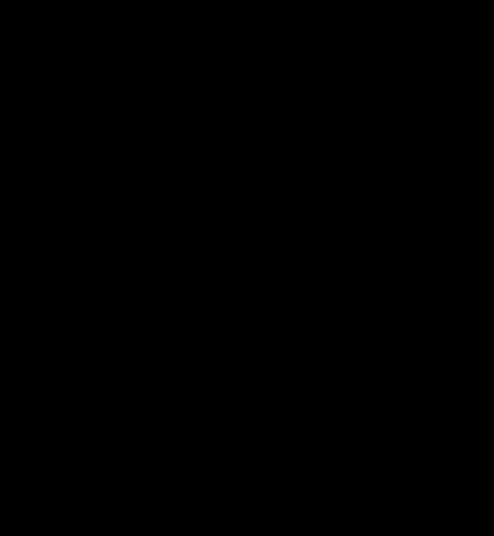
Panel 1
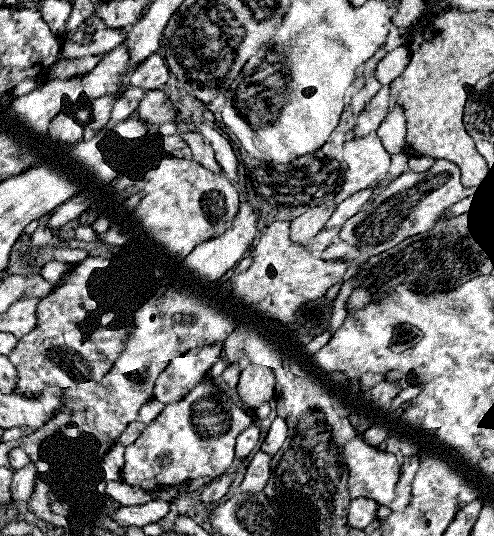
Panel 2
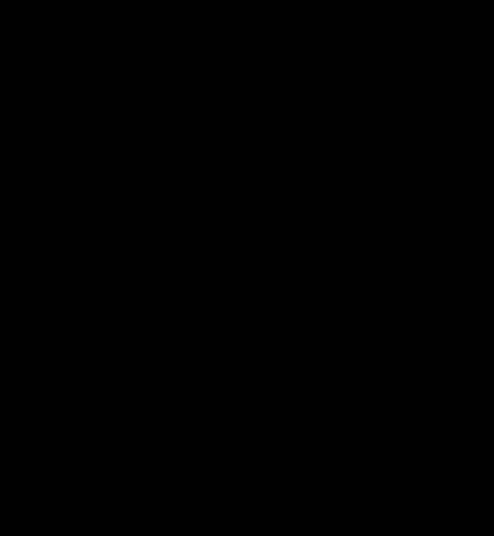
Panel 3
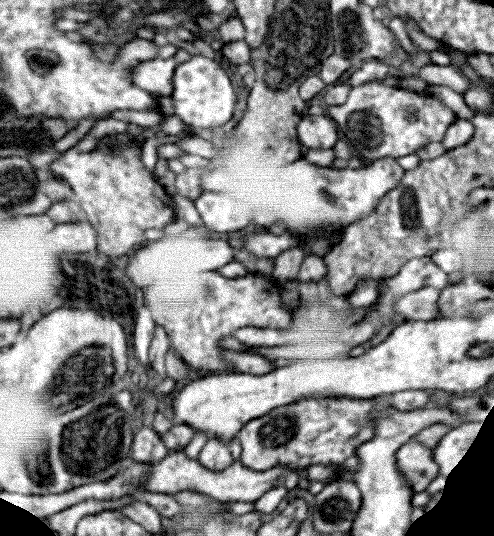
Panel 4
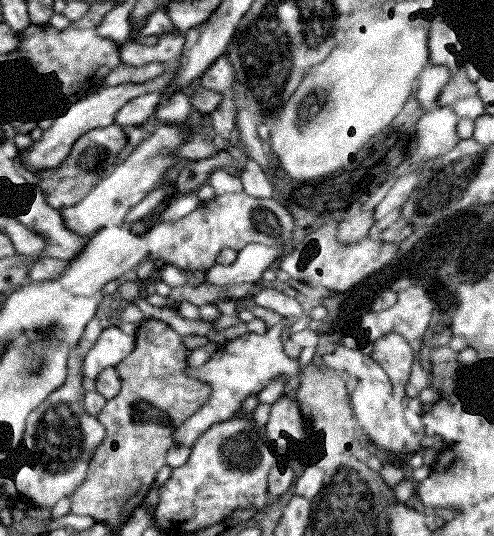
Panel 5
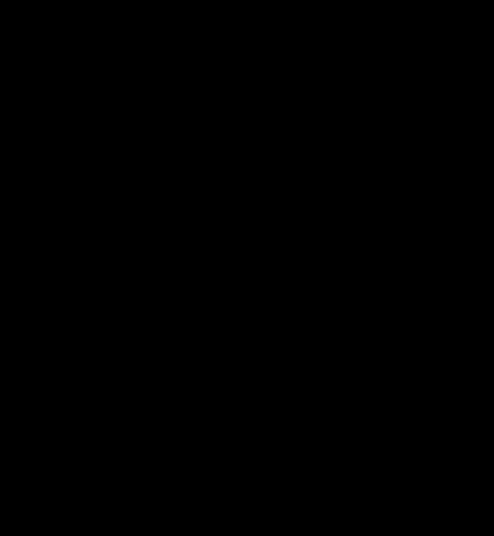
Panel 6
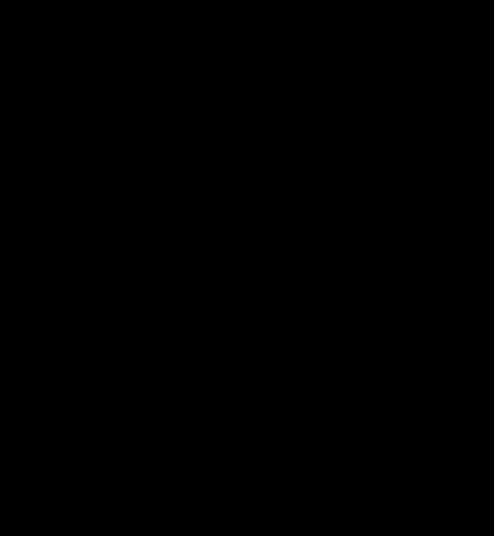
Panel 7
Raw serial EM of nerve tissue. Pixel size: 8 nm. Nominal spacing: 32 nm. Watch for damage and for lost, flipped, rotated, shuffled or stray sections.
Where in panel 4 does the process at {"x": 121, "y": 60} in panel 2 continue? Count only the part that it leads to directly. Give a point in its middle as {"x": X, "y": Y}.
{"x": 237, "y": 482}

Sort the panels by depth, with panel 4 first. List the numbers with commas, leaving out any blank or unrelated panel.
4, 2, 5

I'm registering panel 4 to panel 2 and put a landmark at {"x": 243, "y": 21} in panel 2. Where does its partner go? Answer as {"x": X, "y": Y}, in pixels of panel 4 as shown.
{"x": 60, "y": 437}

